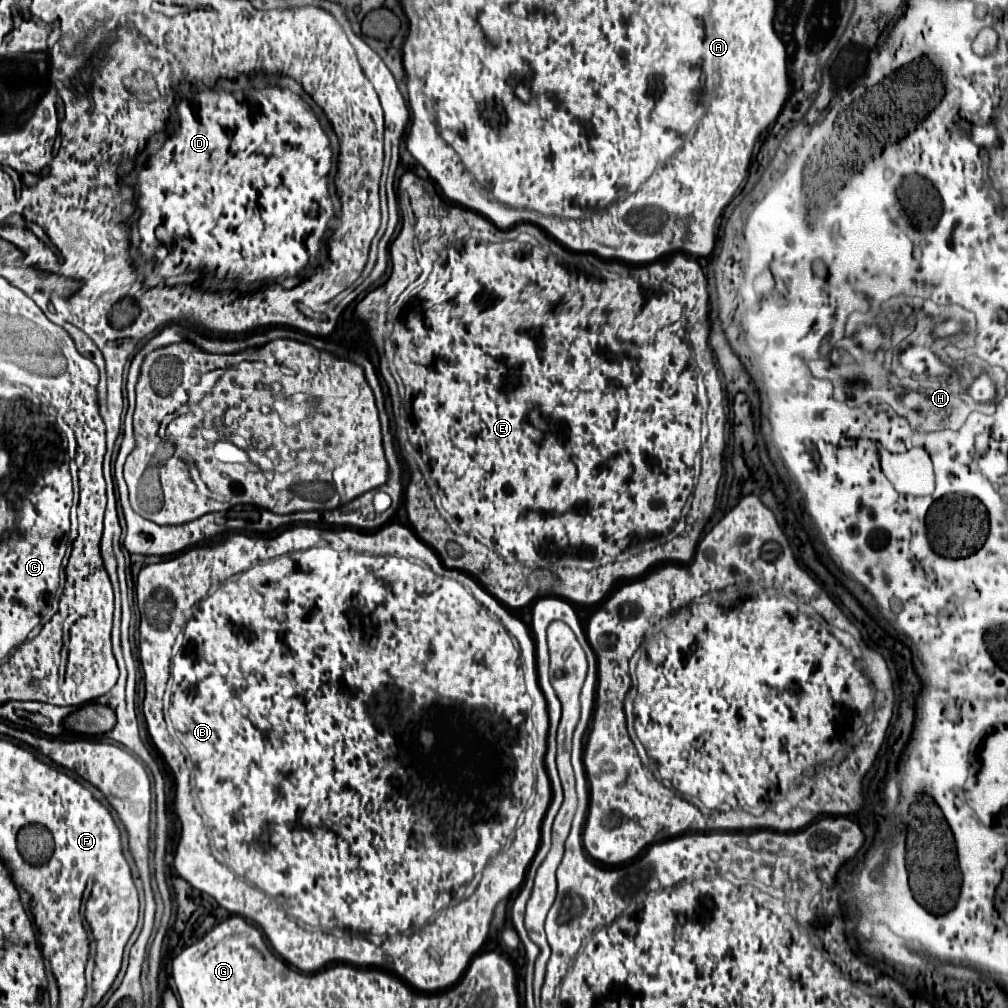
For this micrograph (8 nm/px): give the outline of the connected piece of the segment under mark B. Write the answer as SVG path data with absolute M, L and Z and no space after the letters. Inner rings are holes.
M394 523L394 524L389 524L389 525L385 525L385 526L383 526L383 527L382 527L382 528L380 528L380 529L382 529L382 530L379 530L379 532L375 532L375 533L365 533L365 532L356 532L356 529L352 529L352 528L347 528L347 527L345 527L345 528L342 528L342 529L340 529L340 530L339 530L339 532L331 532L331 530L320 530L320 529L319 529L319 528L316 528L316 527L311 527L311 526L295 526L295 528L289 528L289 530L285 530L285 532L281 532L281 534L279 534L279 536L275 536L275 538L259 538L259 536L247 536L247 534L235 534L235 536L227 536L227 538L225 538L225 540L221 540L221 542L219 542L219 544L213 544L213 546L205 546L205 548L203 548L203 546L197 546L197 548L191 548L191 550L187 550L187 552L183 552L183 554L179 554L179 556L175 556L175 558L171 558L171 560L165 560L165 562L159 562L159 564L149 564L149 566L145 566L145 568L141 568L141 572L139 572L139 580L137 580L137 606L139 606L139 612L141 612L141 626L139 626L139 660L141 660L141 668L143 668L143 674L145 674L145 702L143 702L143 714L145 714L145 720L147 720L147 730L149 730L149 736L151 736L151 740L153 740L153 744L155 744L155 748L157 748L157 750L159 750L159 752L161 752L161 754L163 754L163 758L165 758L165 762L167 762L167 764L169 764L169 768L171 768L171 772L173 772L173 778L175 778L175 780L174 780L174 783L175 783L175 814L177 814L177 818L179 818L179 822L181 822L181 834L179 834L179 842L177 842L177 850L175 850L175 872L177 872L177 876L179 876L179 878L183 878L183 880L185 880L185 882L189 882L189 884L191 884L191 886L193 886L193 888L197 888L197 890L201 890L201 892L205 892L205 894L209 894L209 896L213 896L213 898L215 898L215 900L217 900L217 904L219 904L219 906L223 906L223 908L225 908L225 910L227 910L227 912L231 912L231 914L237 914L237 916L241 916L241 918L247 918L247 920L251 920L251 922L255 922L255 924L257 924L257 926L259 926L259 928L261 928L261 930L263 930L263 932L265 932L265 936L267 936L267 940L269 940L269 942L271 942L271 947L272 947L272 948L273 948L273 950L274 950L274 952L275 952L275 953L276 953L276 954L277 954L277 955L278 955L278 956L279 956L279 957L281 957L281 958L282 958L282 959L283 959L283 960L284 960L284 961L285 961L285 962L289 962L289 964L293 964L293 966L295 966L295 968L299 968L299 970L303 970L303 972L317 972L317 970L321 970L321 968L325 968L325 966L327 966L327 964L331 964L331 962L345 962L345 964L353 964L353 966L365 966L365 968L379 968L379 970L383 970L383 972L387 972L387 974L397 974L397 978L401 978L401 980L403 980L403 982L407 982L407 984L409 984L409 986L411 986L411 988L415 988L415 990L419 990L419 992L437 992L437 990L447 990L447 988L451 988L451 986L453 986L453 984L457 984L457 982L459 982L459 978L461 978L461 976L463 976L463 972L465 972L465 970L467 970L467 966L469 966L469 962L471 962L471 958L473 958L473 956L475 956L475 954L477 954L477 950L481 950L481 949L482 949L482 948L483 948L483 947L484 947L484 945L485 945L485 943L486 943L486 941L487 941L487 940L488 940L488 938L489 938L489 924L491 924L491 918L493 918L493 910L495 910L495 906L497 906L497 904L499 904L499 902L501 902L501 900L503 900L503 898L507 898L507 896L509 896L509 894L511 894L511 892L513 892L513 890L517 890L517 888L519 888L519 886L521 886L521 882L523 882L523 878L525 878L525 870L527 870L527 866L529 866L529 868L528 868L528 870L527 870L527 873L526 873L526 876L527 876L527 874L529 874L529 870L533 870L533 885L534 885L534 879L535 879L535 876L536 876L536 872L537 872L537 869L538 869L538 867L539 867L539 866L540 866L540 865L541 865L541 863L542 863L542 862L543 862L543 860L544 860L544 859L545 859L545 857L546 857L546 856L547 856L547 854L548 854L548 852L549 852L549 850L550 850L550 848L551 848L551 844L552 844L552 839L551 839L551 837L552 837L552 825L553 825L553 821L554 821L554 818L555 818L555 816L556 816L556 814L557 814L557 812L558 812L558 810L559 810L559 808L560 808L560 807L561 807L561 804L562 804L562 802L563 802L563 799L564 799L564 796L563 796L563 789L562 789L562 786L561 786L561 781L560 781L560 778L559 778L559 774L558 774L558 770L557 770L557 766L556 766L556 751L557 751L557 742L556 742L556 733L557 733L557 730L555 730L555 734L553 734L553 736L551 736L551 734L549 734L549 730L547 730L547 750L545 750L545 754L546 754L546 755L545 755L545 766L546 766L546 768L547 768L547 773L548 773L548 775L549 775L549 778L550 778L550 780L551 780L551 785L552 785L552 790L551 790L551 788L535 788L535 784L537 784L537 774L535 774L535 768L533 768L533 738L531 738L531 730L533 730L533 722L531 722L531 718L529 718L529 710L531 710L531 698L529 698L529 690L531 690L531 692L533 692L533 694L543 694L543 698L545 698L545 696L544 696L544 693L543 693L543 691L542 691L542 689L541 689L541 688L540 688L540 686L539 686L539 682L538 682L538 676L537 676L537 669L536 669L536 662L535 662L535 664L531 664L531 662L529 662L529 664L523 664L523 662L521 662L521 654L535 654L535 646L533 646L533 648L529 648L529 650L527 650L527 652L525 652L525 650L517 650L517 646L515 646L515 638L517 638L517 640L519 640L519 642L521 642L521 640L523 640L523 642L525 642L525 638L527 638L527 642L531 642L531 644L534 644L534 640L533 640L533 638L532 638L532 636L531 636L531 633L530 633L530 630L529 630L529 629L528 629L528 628L527 628L527 626L526 626L526 625L525 625L525 624L524 624L524 623L523 623L523 622L522 622L522 621L521 621L521 620L519 620L519 619L518 619L518 618L516 618L516 617L515 617L515 616L514 616L514 615L512 615L512 613L511 613L511 612L510 612L510 611L509 611L509 609L508 609L508 608L507 608L507 607L505 607L505 606L504 606L504 605L503 605L503 604L502 604L502 603L501 603L501 602L499 602L499 601L498 601L498 600L497 600L497 599L496 599L496 598L495 598L495 597L493 597L493 596L492 596L492 595L491 595L491 594L489 594L489 592L487 592L487 590L485 590L485 588L483 588L483 586L481 586L481 584L479 584L479 582L477 582L477 580L475 580L475 578L469 578L469 576L467 576L467 574L463 574L463 572L459 572L459 570L449 570L449 572L447 572L447 574L445 574L445 570L443 570L443 568L439 568L439 566L443 566L443 564L441 564L441 560L440 560L440 558L437 558L437 553L436 553L436 554L435 554L435 552L433 552L433 550L431 550L431 548L429 548L429 546L427 546L427 544L425 544L425 542L421 542L421 540L419 540L419 538L417 538L417 536L415 536L415 532L413 532L413 530L412 530L412 529L410 529L410 528L408 528L408 527L406 527L406 526L403 526L403 525L400 525L400 524L395 524L395 523ZM331 538L335 538L335 540L337 540L337 538L339 538L339 542L341 542L341 544L331 544ZM367 934L377 934L377 936L385 936L385 940L383 940L383 942L381 942L381 946L375 946L375 944L373 944L373 942L371 942L371 940L367 940L367 938L365 938L365 936L367 936Z

